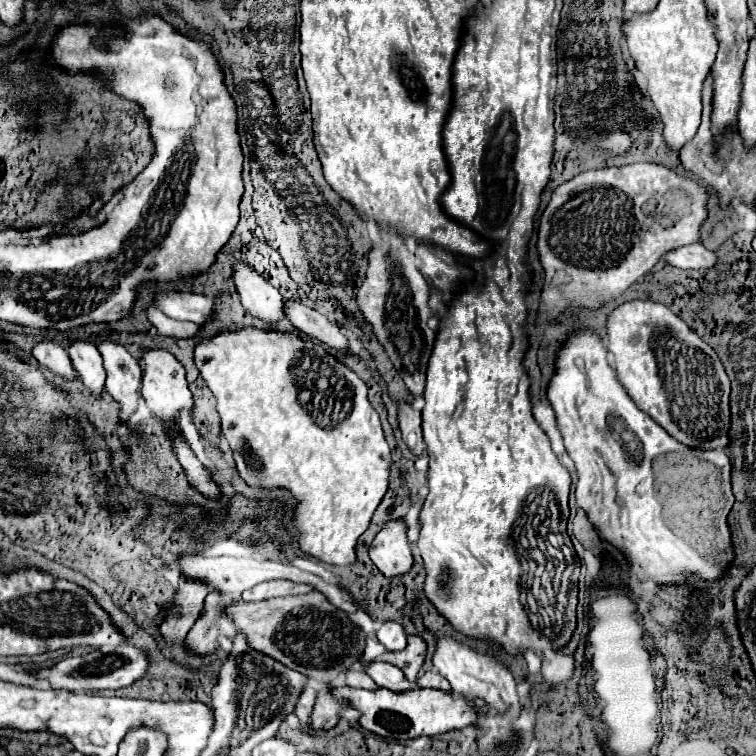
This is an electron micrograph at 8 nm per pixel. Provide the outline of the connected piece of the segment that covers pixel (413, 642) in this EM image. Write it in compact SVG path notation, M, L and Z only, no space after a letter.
M407 636L407 648L403 652L385 652L381 654L381 660L387 660L403 670L405 678L413 684L417 680L417 674L425 662L427 644L421 636Z

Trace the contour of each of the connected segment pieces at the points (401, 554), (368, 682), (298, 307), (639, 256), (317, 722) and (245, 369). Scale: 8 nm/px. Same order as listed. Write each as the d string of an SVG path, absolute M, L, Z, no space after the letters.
M403 518L389 520L369 546L369 558L385 576L409 572L413 564L411 542L407 538L407 522Z
M357 670L345 672L345 684L353 688L375 688L375 682L365 672L357 672Z
M287 300L285 302L285 312L287 312L287 318L291 320L291 324L303 332L305 336L313 338L313 340L319 340L323 344L327 344L329 348L335 348L337 352L341 354L353 354L351 348L349 348L349 342L347 338L341 334L339 326L329 322L323 314L319 314L317 310L305 306L305 304L299 304L299 302L291 302Z
M629 164L629 166L621 166L621 168L601 168L601 170L589 170L583 172L579 176L575 176L573 180L557 186L551 194L551 200L547 204L547 208L543 210L541 218L539 218L539 230L537 230L537 252L539 252L539 260L541 266L545 268L545 284L541 288L541 306L537 312L537 324L557 324L559 316L563 316L567 310L599 310L601 306L617 300L637 278L641 278L643 274L647 274L657 262L659 258L679 246L687 246L691 242L697 242L699 238L699 228L707 216L705 210L705 202L707 202L707 194L705 188L701 188L701 184L693 178L685 178L685 176L677 176L673 170L659 166L659 164Z
M321 686L317 692L317 700L315 700L315 706L311 712L311 724L309 726L313 730L331 730L339 720L337 710L341 706L347 706L347 704L329 696L329 686Z
M245 328L245 330L235 330L235 332L223 332L217 334L211 340L201 340L195 346L195 366L199 368L203 380L207 382L207 386L211 388L211 392L217 398L217 410L221 416L221 430L223 436L233 452L239 476L253 488L285 488L293 494L293 498L297 500L295 510L293 510L293 526L297 530L297 544L301 548L301 552L305 556L317 558L319 562L325 564L355 564L355 544L357 538L369 528L371 518L377 510L377 506L381 504L383 496L389 490L389 470L391 470L391 448L383 436L381 430L381 422L379 422L379 414L377 410L371 406L371 402L367 400L367 386L363 384L363 380L349 370L347 366L343 366L341 362L337 362L323 344L319 342L311 342L307 338L299 338L297 334L283 334L277 330L257 330L257 328Z

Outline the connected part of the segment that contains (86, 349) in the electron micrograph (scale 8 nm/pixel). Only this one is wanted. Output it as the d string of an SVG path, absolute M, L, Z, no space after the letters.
M75 342L69 350L71 362L75 364L75 370L81 378L81 382L85 384L85 388L91 390L91 394L101 400L103 392L105 392L105 378L107 372L103 368L103 358L97 350L97 346L89 344L89 342Z

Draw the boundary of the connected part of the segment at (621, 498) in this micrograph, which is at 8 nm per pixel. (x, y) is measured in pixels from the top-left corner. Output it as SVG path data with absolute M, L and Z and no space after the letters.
M577 332L575 336L571 336L571 340L565 344L565 348L559 352L557 356L557 372L549 382L549 402L557 414L557 426L563 434L565 440L565 448L569 452L569 456L575 462L577 468L577 490L575 490L575 498L577 498L577 506L583 508L589 516L589 522L593 524L595 532L599 534L601 540L607 540L611 546L615 546L629 564L637 564L643 570L645 582L653 584L655 588L667 588L667 586L683 586L691 580L705 580L705 582L715 582L719 578L725 576L727 568L733 564L735 560L735 552L733 552L733 544L731 544L731 532L729 532L729 524L727 524L727 516L735 504L735 496L731 490L731 460L723 450L711 450L711 452L697 452L685 444L679 444L675 438L671 438L659 424L655 424L647 414L643 414L633 400L627 396L627 392L623 390L623 386L619 384L615 372L611 370L611 366L607 364L607 348L603 344L603 340L591 332Z

